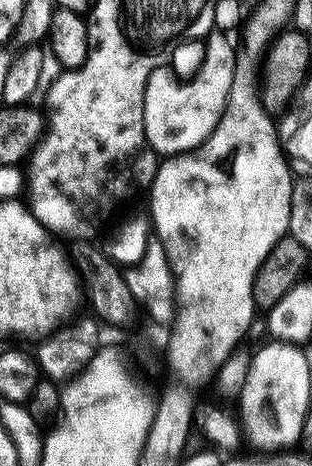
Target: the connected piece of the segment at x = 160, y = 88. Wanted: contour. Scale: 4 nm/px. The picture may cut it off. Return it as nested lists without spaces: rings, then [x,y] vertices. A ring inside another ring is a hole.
[[[214,29],[212,33],[204,39],[205,59],[196,75],[184,80],[178,78],[169,68],[158,68],[149,77],[149,82],[145,85],[145,95],[143,96],[143,124],[145,125],[145,135],[149,141],[149,147],[159,156],[176,156],[191,150],[196,150],[211,136],[215,124],[225,111],[227,96],[231,92],[231,84],[235,80],[235,64],[237,63],[237,50],[235,42],[228,33]]]

